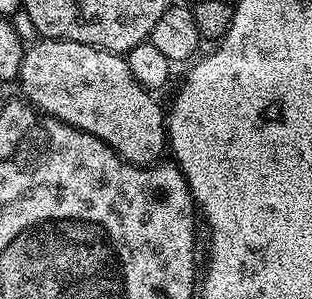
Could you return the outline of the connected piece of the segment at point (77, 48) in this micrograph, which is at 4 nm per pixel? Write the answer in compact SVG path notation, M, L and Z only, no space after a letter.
M39 38L23 50L16 83L22 86L21 98L30 106L84 133L92 133L126 163L149 167L157 164L167 150L164 107L136 81L121 55L76 41Z

